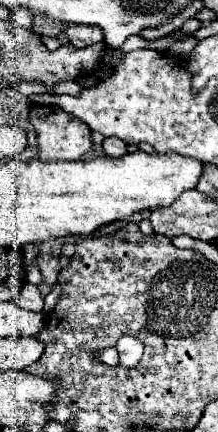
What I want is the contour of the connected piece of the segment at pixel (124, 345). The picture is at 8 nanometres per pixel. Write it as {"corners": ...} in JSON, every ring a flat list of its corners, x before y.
{"corners":[[133,336,119,338,117,350,119,350,119,364,125,368,137,366,139,358,143,356,143,344,137,342,137,338,133,338]]}

